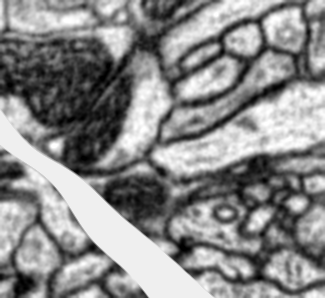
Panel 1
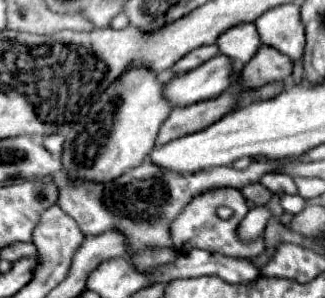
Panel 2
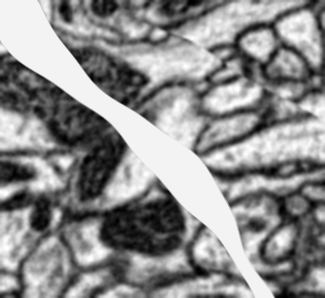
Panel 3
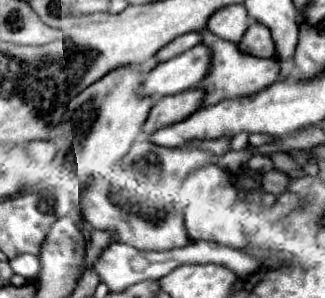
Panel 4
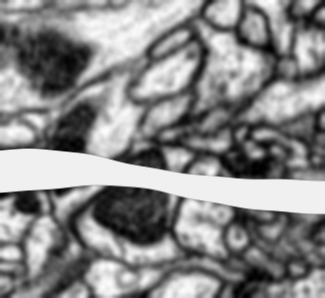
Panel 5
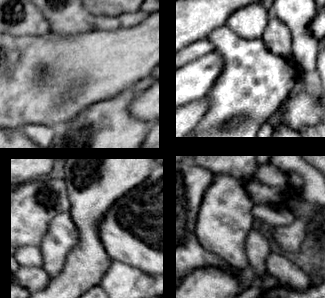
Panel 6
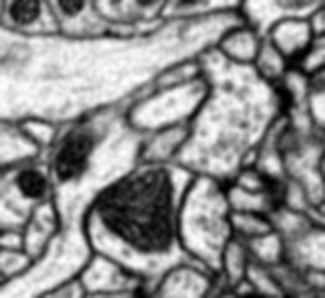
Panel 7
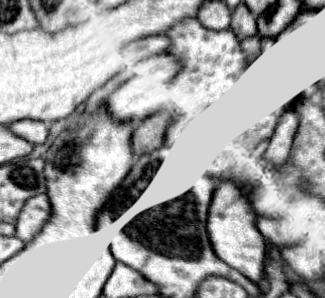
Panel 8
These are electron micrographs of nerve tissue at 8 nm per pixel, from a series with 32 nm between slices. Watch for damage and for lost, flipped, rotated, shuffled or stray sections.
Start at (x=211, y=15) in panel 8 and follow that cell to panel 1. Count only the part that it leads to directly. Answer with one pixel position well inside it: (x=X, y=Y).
(x=246, y=41)

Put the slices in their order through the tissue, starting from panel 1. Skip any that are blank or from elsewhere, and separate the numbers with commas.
1, 2, 3, 4, 5, 6, 7, 8

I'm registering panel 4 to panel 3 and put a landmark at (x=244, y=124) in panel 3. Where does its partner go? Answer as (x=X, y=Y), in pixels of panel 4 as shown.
(x=192, y=101)

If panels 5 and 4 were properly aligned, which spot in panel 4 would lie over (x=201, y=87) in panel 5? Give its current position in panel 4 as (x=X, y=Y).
(x=203, y=87)

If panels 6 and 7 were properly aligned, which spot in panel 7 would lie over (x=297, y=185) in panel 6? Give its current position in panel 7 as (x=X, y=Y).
(x=280, y=195)

